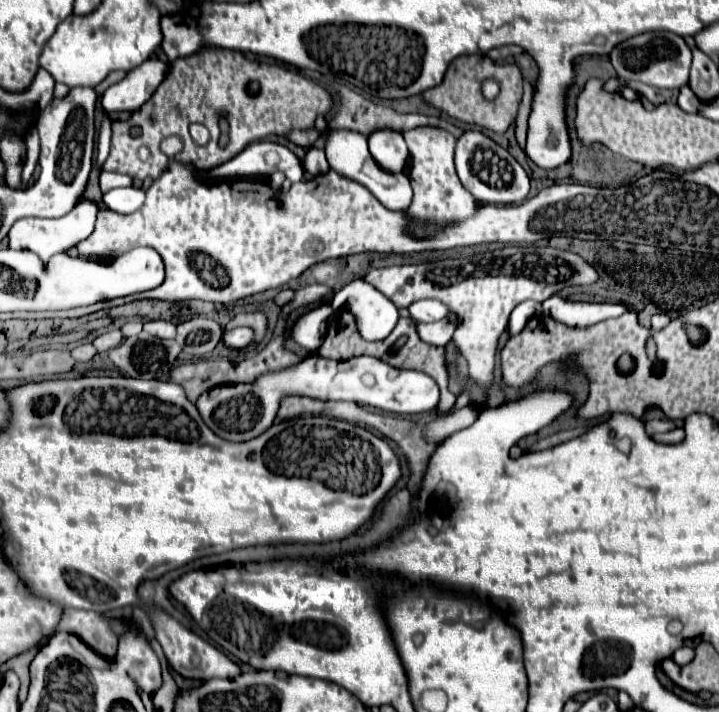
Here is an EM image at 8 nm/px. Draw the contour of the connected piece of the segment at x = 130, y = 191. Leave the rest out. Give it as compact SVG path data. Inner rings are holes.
M137 187L111 189L109 193L103 195L105 207L117 213L133 213L143 205L143 201L145 201L145 193Z

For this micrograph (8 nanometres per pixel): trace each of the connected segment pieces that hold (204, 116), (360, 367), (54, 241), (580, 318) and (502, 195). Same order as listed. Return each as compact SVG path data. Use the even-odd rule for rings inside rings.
M201 47L197 53L193 53L191 57L179 57L171 63L171 69L167 73L167 77L163 79L163 83L157 87L155 95L135 113L131 115L129 121L115 121L113 123L113 139L111 139L111 153L105 161L105 171L117 171L117 173L125 173L131 177L137 177L141 181L145 181L147 177L155 179L159 177L159 173L167 167L167 155L159 149L161 141L177 135L183 141L183 151L179 151L173 159L181 161L181 163L189 163L195 165L195 169L213 169L229 159L233 159L237 153L241 153L249 143L255 141L255 133L259 133L259 129L251 129L251 125L261 125L265 129L265 139L271 135L285 135L291 129L307 129L315 123L317 113L327 113L331 107L331 97L329 93L319 87L315 81L289 71L281 65L263 65L257 61L247 61L245 55L241 51L233 51L233 49L221 49L221 47ZM225 117L229 121L229 125L235 125L235 133L229 133L229 143L225 147L219 147L219 119ZM191 123L203 123L209 133L211 139L205 147L199 147L193 143L191 135L189 135L189 125ZM129 127L141 127L141 135L139 137L131 137L129 135Z
M309 355L301 363L259 375L253 383L223 385L207 391L195 401L207 427L227 439L227 441L249 441L263 431L267 431L277 415L283 397L313 397L323 401L353 401L359 405L371 405L375 409L397 413L397 415L417 415L431 411L439 403L437 383L419 371L395 369L373 357L355 357L347 361L331 361L319 355Z
M83 199L83 201L79 201L79 205L71 213L67 213L67 223L45 221L45 219L37 219L37 217L25 217L11 227L11 231L7 235L9 247L11 249L29 249L29 251L37 253L43 261L47 261L51 255L65 253L71 247L75 247L77 243L81 243L85 237L89 237L93 233L93 227L95 227L97 211L99 211L99 207L93 201Z
M549 297L543 301L543 313L549 313L555 321L567 327L589 327L609 317L619 317L627 309L617 303L577 303L561 297Z
M465 131L457 139L455 167L465 189L479 203L521 203L529 193L529 177L525 169L515 161L513 155L509 155L509 151L505 151L501 145L497 145L481 131Z

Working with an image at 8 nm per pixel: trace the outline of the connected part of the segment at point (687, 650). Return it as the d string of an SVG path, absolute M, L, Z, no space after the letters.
M679 647L679 649L673 653L673 661L675 661L677 665L687 665L687 663L691 663L693 655L695 655L695 651L693 651L691 647Z

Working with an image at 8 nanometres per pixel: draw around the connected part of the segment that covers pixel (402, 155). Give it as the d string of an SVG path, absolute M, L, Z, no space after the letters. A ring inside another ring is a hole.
M381 129L369 135L369 151L373 159L389 173L401 173L405 169L409 151L401 133L391 133L391 129Z

